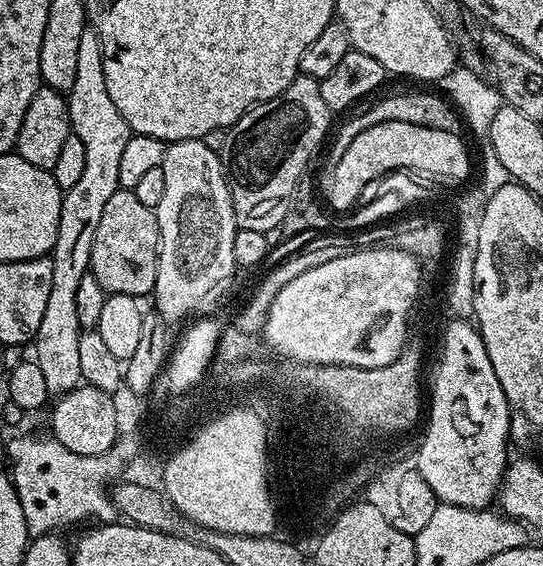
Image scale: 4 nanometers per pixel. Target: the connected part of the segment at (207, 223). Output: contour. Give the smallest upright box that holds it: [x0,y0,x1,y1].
[151,139,238,325]

